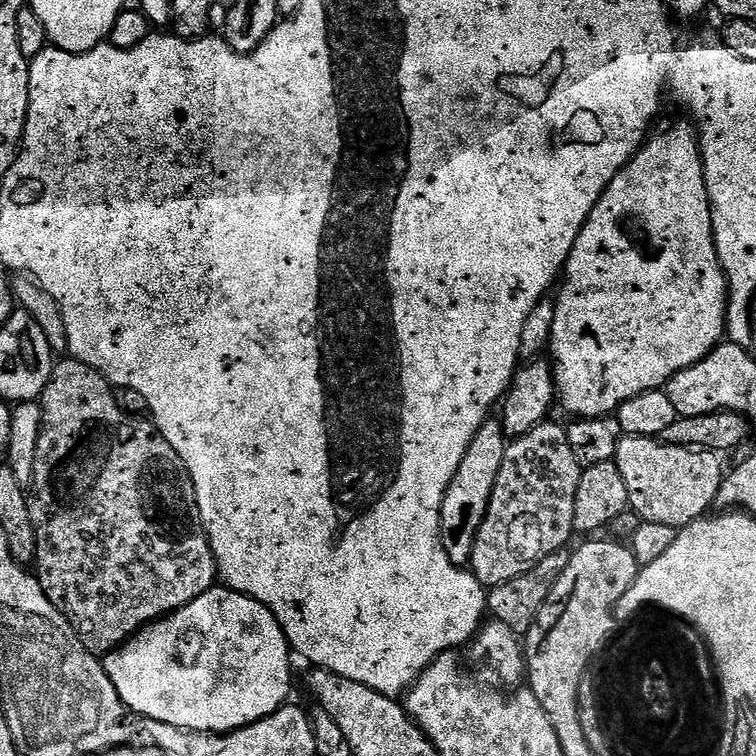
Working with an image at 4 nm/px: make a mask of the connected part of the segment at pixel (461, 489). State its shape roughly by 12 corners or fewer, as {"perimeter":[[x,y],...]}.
{"perimeter":[[499,419],[474,434],[440,511],[450,562],[471,561],[509,443]]}

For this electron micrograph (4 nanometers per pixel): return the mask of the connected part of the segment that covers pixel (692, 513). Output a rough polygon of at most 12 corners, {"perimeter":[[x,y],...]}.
{"perimeter":[[626,435],[629,509],[677,530],[715,505],[717,453]]}

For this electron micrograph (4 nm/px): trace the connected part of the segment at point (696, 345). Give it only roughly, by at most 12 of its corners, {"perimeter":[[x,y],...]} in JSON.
{"perimeter":[[691,123],[641,144],[554,296],[569,417],[726,336]]}

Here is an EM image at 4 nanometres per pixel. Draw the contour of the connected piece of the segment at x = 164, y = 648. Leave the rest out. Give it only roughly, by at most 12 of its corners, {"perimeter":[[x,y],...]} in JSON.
{"perimeter":[[213,586],[103,657],[129,712],[223,734],[289,703],[262,602]]}

